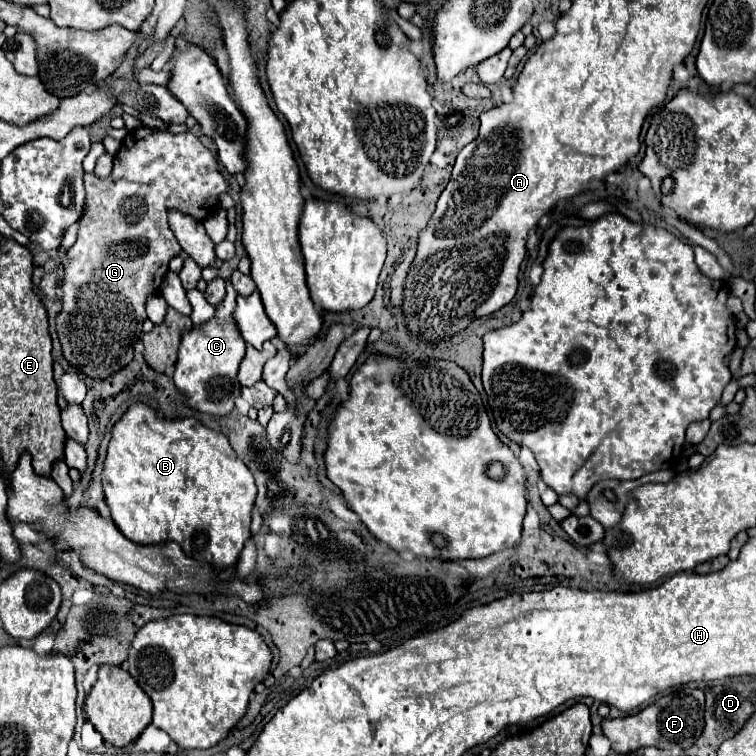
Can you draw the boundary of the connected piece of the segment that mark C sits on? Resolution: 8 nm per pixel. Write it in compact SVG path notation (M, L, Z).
M228 285L224 301L216 305L216 315L182 333L180 349L178 349L178 361L174 371L174 383L176 387L186 395L188 405L196 411L208 413L208 415L226 415L234 407L234 399L240 395L240 383L238 383L238 365L244 357L246 343L242 341L240 329L234 321L236 311L236 291Z

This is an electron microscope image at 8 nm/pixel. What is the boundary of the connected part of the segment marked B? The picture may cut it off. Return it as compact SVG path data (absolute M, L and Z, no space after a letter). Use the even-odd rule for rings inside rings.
M134 403L112 427L112 439L102 471L102 487L116 527L134 543L154 545L176 541L196 561L226 569L238 563L244 541L250 537L250 511L256 499L252 473L230 447L224 433L202 425L194 417L162 419L144 405Z

